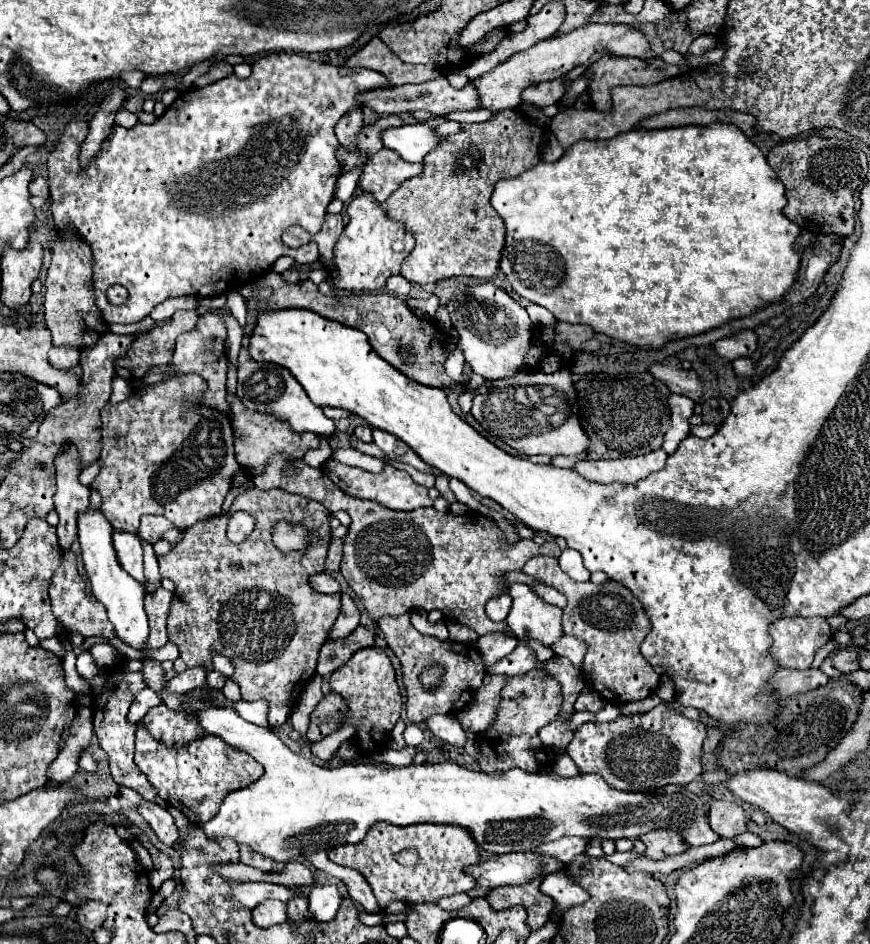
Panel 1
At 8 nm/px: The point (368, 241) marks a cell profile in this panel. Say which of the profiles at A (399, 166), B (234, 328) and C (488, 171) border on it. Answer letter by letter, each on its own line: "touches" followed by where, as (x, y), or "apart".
A: touches (371, 195)
B: apart
C: touches (406, 228)

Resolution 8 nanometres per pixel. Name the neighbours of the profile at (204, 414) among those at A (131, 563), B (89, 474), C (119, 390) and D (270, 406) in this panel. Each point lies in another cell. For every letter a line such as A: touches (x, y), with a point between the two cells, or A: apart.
A: touches (125, 531)
B: touches (97, 474)
C: touches (119, 402)
D: apart

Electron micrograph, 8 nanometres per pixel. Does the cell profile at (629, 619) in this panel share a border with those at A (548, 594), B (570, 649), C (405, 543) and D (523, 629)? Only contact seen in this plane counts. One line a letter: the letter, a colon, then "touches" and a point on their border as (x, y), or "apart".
A: touches (556, 590)
B: touches (580, 640)
C: touches (535, 556)
D: touches (561, 622)

